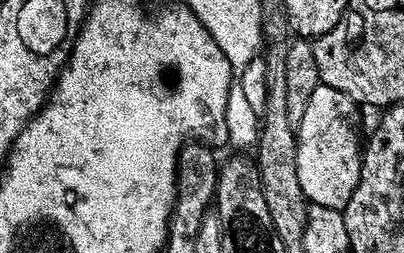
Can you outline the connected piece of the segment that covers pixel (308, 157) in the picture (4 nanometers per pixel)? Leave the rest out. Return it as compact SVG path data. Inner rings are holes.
M320 84L297 127L298 182L309 203L343 211L361 177L362 156L356 134L358 106L342 91Z

